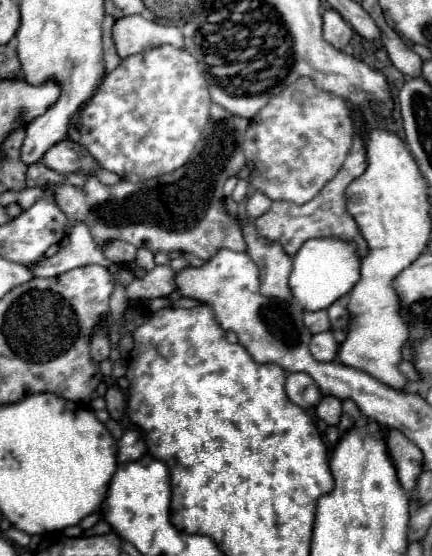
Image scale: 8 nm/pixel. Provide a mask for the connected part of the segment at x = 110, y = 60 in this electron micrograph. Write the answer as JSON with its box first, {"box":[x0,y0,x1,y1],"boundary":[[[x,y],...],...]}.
{"box":[103,16,121,72],"boundary":[[[107,16],[103,20],[103,60],[105,60],[105,72],[115,70],[121,64],[121,58],[115,52],[115,46],[111,44],[111,24],[115,22],[113,16]]]}

